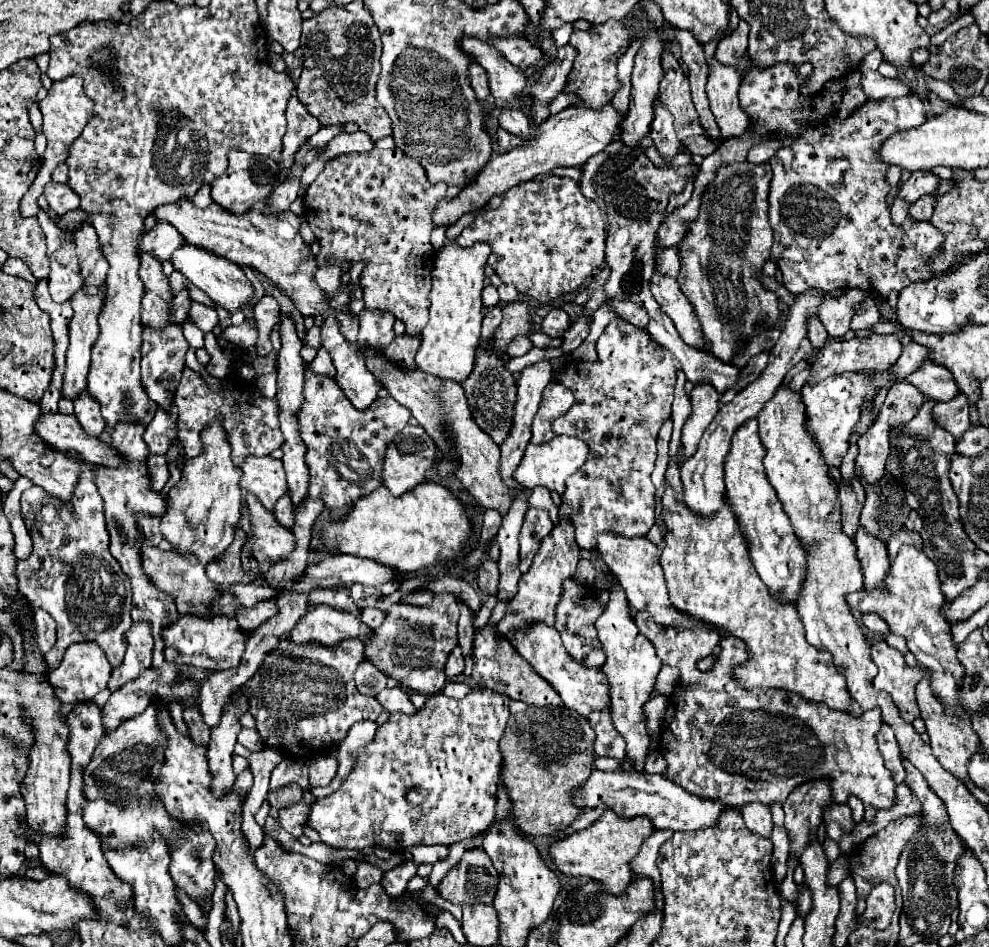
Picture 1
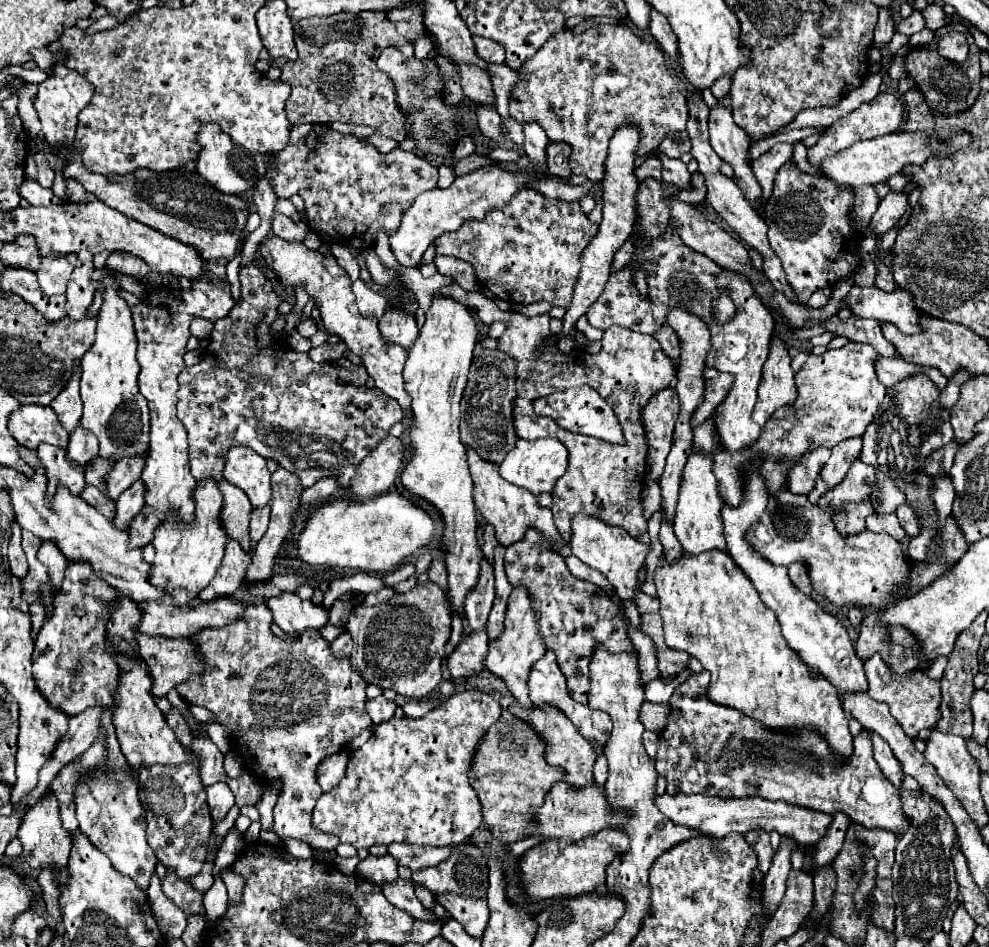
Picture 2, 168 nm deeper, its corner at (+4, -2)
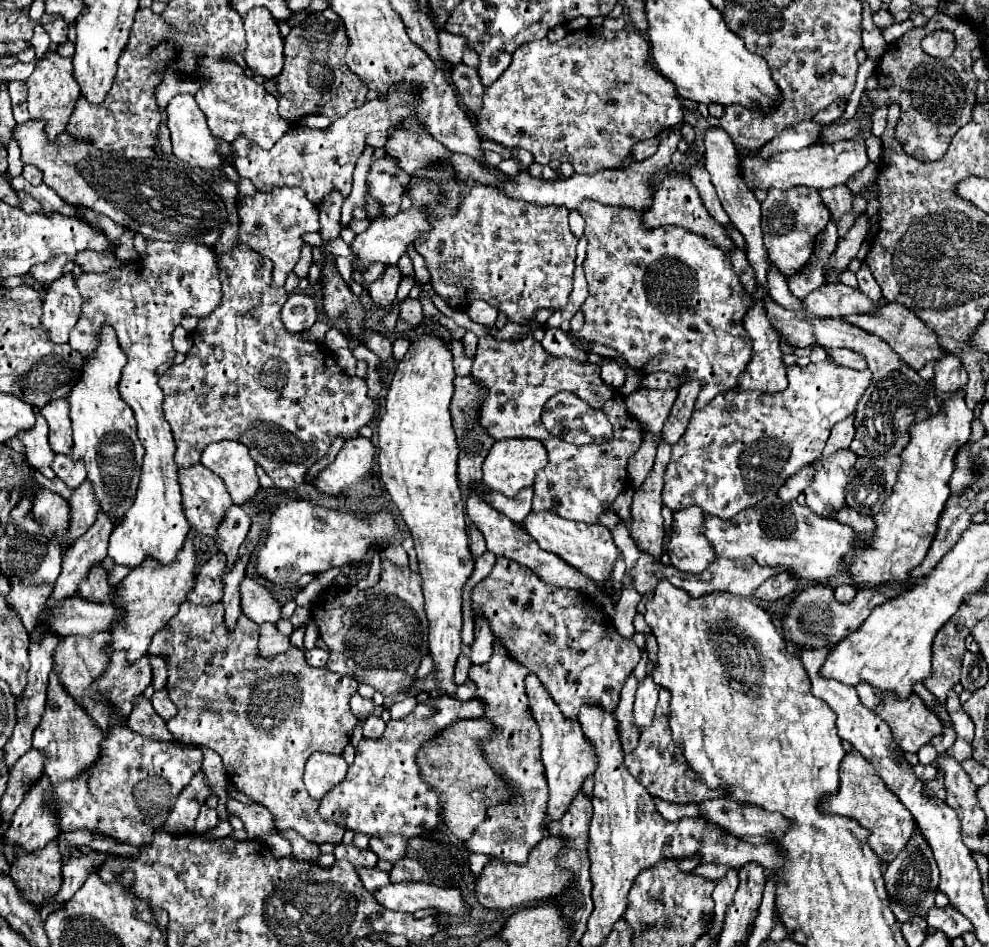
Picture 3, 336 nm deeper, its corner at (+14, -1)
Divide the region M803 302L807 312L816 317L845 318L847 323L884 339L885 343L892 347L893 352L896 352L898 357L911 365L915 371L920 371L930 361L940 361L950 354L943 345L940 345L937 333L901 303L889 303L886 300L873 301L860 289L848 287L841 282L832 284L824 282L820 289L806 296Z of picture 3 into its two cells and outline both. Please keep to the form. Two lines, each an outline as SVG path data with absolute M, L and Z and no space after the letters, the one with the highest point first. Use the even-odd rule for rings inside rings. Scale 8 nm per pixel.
M824 282L820 289L806 296L803 302L808 313L822 318L874 314L886 305L886 300L873 301L860 289L848 287L841 282Z
M886 302L886 305L874 314L852 315L845 317L845 320L847 323L858 326L859 329L868 331L871 335L884 339L885 343L892 347L893 352L896 352L898 357L911 365L915 371L920 371L930 361L940 361L950 354L943 345L940 345L937 333L901 303Z

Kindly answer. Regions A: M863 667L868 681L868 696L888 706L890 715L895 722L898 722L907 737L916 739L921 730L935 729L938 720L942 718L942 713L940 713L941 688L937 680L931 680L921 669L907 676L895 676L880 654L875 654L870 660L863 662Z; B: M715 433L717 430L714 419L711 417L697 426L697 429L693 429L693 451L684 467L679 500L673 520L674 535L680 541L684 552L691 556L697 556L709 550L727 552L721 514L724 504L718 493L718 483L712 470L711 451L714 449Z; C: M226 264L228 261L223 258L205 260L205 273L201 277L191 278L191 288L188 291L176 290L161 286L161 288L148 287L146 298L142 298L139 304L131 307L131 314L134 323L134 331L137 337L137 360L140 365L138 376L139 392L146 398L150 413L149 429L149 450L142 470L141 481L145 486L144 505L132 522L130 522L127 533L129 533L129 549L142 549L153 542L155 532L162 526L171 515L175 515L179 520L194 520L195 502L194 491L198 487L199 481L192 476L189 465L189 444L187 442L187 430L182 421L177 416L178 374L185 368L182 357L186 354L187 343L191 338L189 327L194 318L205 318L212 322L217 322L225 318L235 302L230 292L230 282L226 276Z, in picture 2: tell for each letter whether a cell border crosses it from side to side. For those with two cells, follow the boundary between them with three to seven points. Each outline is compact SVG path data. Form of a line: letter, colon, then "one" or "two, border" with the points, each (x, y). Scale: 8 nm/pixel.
A: one
B: one
C: one

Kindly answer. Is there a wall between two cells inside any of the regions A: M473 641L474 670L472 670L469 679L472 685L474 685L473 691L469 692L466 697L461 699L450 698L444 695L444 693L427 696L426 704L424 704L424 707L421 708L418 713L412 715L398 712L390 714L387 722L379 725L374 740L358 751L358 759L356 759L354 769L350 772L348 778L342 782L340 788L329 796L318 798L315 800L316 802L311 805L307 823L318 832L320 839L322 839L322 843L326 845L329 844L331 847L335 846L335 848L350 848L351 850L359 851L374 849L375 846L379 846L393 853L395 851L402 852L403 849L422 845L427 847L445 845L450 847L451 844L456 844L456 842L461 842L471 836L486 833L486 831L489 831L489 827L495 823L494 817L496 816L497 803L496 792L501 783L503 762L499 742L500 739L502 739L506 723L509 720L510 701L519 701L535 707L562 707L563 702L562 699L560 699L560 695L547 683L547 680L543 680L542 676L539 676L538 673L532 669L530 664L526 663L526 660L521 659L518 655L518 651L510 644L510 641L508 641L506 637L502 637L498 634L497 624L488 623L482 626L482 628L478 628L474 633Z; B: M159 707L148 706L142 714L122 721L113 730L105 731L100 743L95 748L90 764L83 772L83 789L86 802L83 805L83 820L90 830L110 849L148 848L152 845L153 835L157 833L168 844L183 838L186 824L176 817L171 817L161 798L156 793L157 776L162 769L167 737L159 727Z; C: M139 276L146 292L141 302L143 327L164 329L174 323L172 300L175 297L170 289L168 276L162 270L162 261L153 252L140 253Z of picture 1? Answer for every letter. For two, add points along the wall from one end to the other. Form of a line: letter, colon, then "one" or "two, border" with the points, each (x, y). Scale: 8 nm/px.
A: two, border (474, 686), (486, 687), (494, 691), (498, 690), (511, 699)
B: one
C: one

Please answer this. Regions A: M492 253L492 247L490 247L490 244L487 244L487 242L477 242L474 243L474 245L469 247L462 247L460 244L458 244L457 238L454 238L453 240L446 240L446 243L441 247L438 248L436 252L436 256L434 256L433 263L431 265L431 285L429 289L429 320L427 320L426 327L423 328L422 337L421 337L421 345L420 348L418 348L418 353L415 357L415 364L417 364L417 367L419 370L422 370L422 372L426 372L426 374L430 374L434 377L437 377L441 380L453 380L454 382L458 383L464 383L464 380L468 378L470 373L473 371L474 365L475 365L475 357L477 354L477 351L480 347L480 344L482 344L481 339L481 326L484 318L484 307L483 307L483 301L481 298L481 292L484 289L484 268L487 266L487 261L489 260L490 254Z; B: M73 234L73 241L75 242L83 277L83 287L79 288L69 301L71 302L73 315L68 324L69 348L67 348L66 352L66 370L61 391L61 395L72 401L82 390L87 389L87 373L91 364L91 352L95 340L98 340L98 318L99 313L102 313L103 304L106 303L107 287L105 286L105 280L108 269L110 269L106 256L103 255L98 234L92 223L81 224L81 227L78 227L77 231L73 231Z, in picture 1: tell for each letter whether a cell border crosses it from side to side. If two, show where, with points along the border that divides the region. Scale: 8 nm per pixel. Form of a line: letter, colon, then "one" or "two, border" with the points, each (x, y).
A: one
B: two, border (104, 283), (92, 294), (88, 293), (83, 287)

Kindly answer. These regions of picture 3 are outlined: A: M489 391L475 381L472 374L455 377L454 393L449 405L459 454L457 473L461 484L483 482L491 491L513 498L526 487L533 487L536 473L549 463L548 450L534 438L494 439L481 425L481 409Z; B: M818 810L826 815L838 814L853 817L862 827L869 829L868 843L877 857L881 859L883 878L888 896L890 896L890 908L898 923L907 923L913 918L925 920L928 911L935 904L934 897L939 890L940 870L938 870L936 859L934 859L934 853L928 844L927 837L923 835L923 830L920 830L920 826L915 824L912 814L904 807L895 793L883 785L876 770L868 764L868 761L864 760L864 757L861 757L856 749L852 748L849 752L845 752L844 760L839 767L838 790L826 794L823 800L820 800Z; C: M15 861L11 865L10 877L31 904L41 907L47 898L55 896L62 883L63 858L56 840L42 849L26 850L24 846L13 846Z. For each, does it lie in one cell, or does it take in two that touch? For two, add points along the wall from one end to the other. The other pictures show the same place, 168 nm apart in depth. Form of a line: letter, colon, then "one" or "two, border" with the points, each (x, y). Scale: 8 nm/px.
A: two, border (496, 439), (481, 465), (481, 481)
B: two, border (916, 825), (902, 848), (891, 860), (883, 865)
C: one

